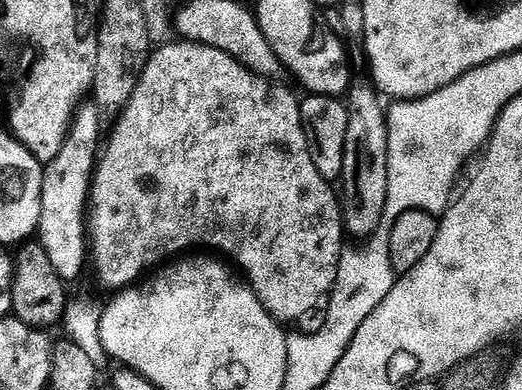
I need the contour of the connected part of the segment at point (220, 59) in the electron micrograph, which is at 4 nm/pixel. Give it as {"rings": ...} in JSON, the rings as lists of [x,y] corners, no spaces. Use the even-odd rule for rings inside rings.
{"rings":[[[177,39],[174,45],[156,49],[148,54],[147,60],[140,66],[139,76],[128,94],[128,101],[118,112],[122,113],[118,115],[117,122],[109,133],[109,142],[105,141],[100,150],[99,160],[92,174],[87,214],[89,213],[89,245],[93,248],[93,269],[97,272],[98,283],[105,289],[126,290],[140,282],[148,269],[156,270],[170,259],[188,254],[188,249],[210,249],[210,254],[222,253],[223,256],[230,257],[245,272],[245,277],[249,280],[248,288],[256,304],[261,304],[275,320],[297,321],[300,317],[307,316],[317,304],[321,305],[326,300],[336,283],[338,266],[335,255],[317,257],[315,253],[315,257],[299,261],[297,251],[291,249],[297,247],[295,241],[299,239],[299,219],[303,221],[305,215],[313,215],[317,219],[317,201],[323,195],[322,182],[315,179],[311,172],[310,158],[307,156],[307,129],[303,124],[298,98],[293,98],[285,89],[273,89],[271,82],[244,69],[236,56],[216,50],[215,47]]]}

